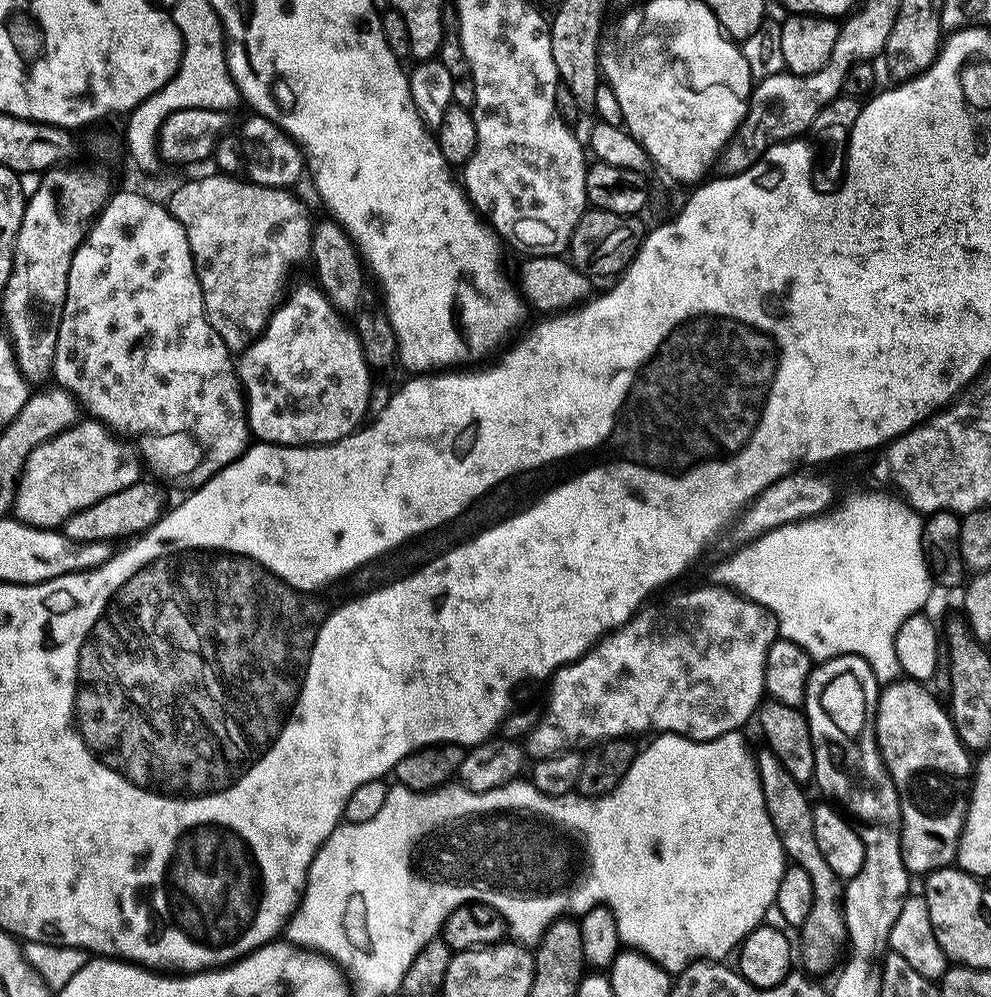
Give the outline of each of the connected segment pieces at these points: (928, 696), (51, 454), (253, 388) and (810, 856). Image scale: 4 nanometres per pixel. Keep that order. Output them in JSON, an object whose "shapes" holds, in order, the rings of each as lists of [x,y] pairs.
{"shapes":[[[[897,678],[881,687],[880,698],[876,701],[876,745],[880,747],[880,756],[900,795],[904,868],[909,874],[927,874],[949,867],[956,859],[960,831],[964,829],[970,795],[969,777],[974,772],[973,757],[968,757],[971,756],[969,749],[960,743],[951,715],[921,681]]],[[[80,418],[57,436],[39,444],[30,458],[26,458],[26,466],[16,481],[15,519],[35,528],[56,530],[71,516],[78,514],[78,510],[86,510],[86,506],[94,506],[94,502],[102,502],[102,498],[110,498],[110,494],[118,494],[118,490],[137,484],[142,478],[142,456],[127,443],[131,444],[127,439],[117,438],[99,420]]],[[[309,282],[309,284],[302,285],[301,288],[294,288],[291,289],[290,295],[268,320],[268,325],[264,328],[262,335],[238,356],[240,386],[244,389],[244,398],[248,405],[248,430],[257,441],[266,444],[281,444],[291,448],[310,444],[332,444],[335,440],[346,438],[365,423],[368,416],[368,399],[374,387],[373,373],[362,354],[360,339],[357,338],[355,331],[350,327],[349,321],[348,324],[344,321],[347,319],[336,311],[336,307],[324,297],[324,293],[320,291],[319,287],[315,283]]],[[[761,750],[755,753],[755,757],[762,798],[766,798],[766,814],[770,814],[770,822],[774,822],[774,830],[782,842],[785,857],[795,867],[806,870],[810,882],[814,882],[814,906],[810,906],[810,914],[806,914],[806,922],[798,932],[798,960],[804,963],[802,968],[805,973],[813,977],[824,976],[841,963],[848,944],[848,927],[844,921],[845,881],[834,874],[834,870],[830,870],[826,857],[818,847],[818,838],[814,838],[814,804],[808,801],[807,794],[800,789],[803,788],[801,781],[793,778],[790,770],[778,762],[774,753]]]]}

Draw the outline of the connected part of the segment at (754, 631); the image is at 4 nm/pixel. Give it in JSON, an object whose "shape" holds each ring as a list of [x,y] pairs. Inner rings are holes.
{"shape":[[[707,586],[708,588],[696,588],[685,596],[676,596],[668,600],[664,608],[641,607],[640,611],[627,620],[622,627],[603,636],[595,648],[592,648],[586,655],[580,656],[573,664],[566,664],[564,667],[553,672],[550,677],[548,688],[548,705],[545,703],[542,708],[540,721],[534,726],[534,730],[523,741],[522,747],[533,761],[542,758],[550,758],[559,752],[574,752],[577,750],[588,750],[593,746],[617,738],[628,738],[631,732],[648,732],[663,734],[674,732],[677,736],[685,736],[691,740],[713,740],[722,734],[741,731],[748,719],[757,715],[758,709],[765,699],[764,671],[766,670],[766,654],[770,646],[778,638],[776,619],[764,609],[761,604],[754,603],[741,596],[739,592],[723,586]]]}

